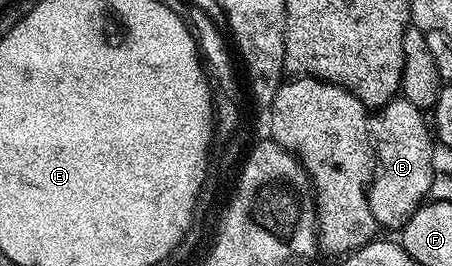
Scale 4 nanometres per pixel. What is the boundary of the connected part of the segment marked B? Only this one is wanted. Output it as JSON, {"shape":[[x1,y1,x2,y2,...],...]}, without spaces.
{"shape":[[396,97,391,103,385,103,377,108,376,113,369,116,370,138,374,144,376,166,374,177,370,181,370,208,372,217,379,228,386,227,394,233,401,232,403,225,410,220,412,213,416,213,423,203,427,202,430,186,434,183,434,147,436,139,432,134,431,124,424,116,423,108,412,105,412,101]]}

